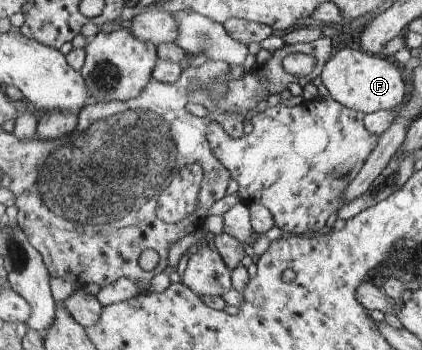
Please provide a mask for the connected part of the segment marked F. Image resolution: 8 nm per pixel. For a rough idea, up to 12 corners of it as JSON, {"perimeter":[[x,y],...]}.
{"perimeter":[[344,48],[321,81],[330,97],[365,114],[406,99],[399,64]]}

